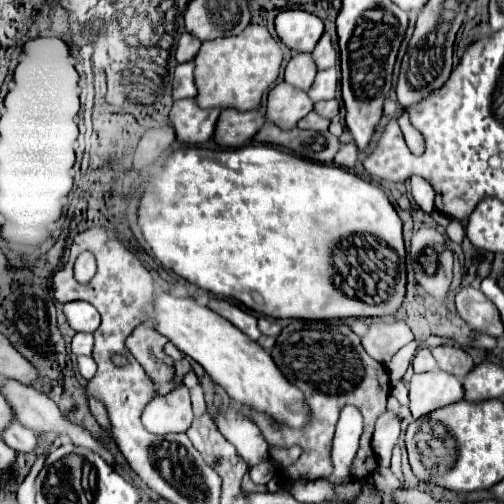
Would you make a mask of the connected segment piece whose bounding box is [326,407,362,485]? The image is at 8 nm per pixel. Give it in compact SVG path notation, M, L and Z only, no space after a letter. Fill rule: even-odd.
M344 407L336 425L332 461L334 471L326 480L339 485L350 477L350 465L358 451L358 441L362 435L362 415L356 407Z

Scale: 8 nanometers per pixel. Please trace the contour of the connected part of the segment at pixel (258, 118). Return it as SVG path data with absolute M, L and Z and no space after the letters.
M224 109L220 121L216 123L214 141L222 147L244 147L264 125L264 115L260 111L236 111Z

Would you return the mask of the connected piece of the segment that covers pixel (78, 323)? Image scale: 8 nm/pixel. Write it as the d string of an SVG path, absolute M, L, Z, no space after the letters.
M84 301L66 303L64 315L74 331L94 333L94 329L100 325L100 313L90 303L84 303Z

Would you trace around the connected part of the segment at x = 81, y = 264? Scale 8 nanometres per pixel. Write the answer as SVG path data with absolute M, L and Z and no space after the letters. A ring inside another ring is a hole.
M82 253L78 259L76 259L76 265L74 265L74 275L80 283L86 283L94 277L96 273L96 261L92 257L92 253Z

